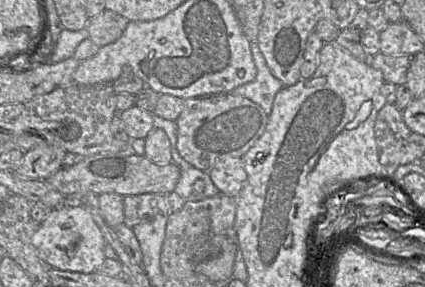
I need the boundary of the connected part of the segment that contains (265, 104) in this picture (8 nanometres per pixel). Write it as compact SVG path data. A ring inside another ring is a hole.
M251 41L250 48L257 69L256 77L254 80L232 89L229 93L250 99L269 115L275 95L284 87L284 84L271 73L257 41Z

